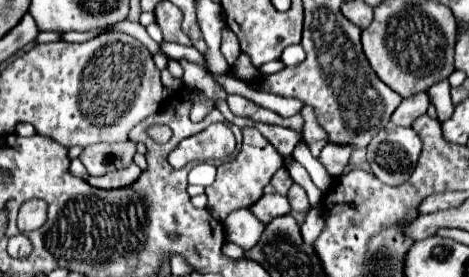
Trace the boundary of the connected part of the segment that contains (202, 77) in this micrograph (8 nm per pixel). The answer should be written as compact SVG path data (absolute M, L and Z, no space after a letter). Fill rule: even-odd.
M184 58L179 62L184 70L183 82L186 86L197 88L213 102L226 99L226 91L210 76L208 71Z

